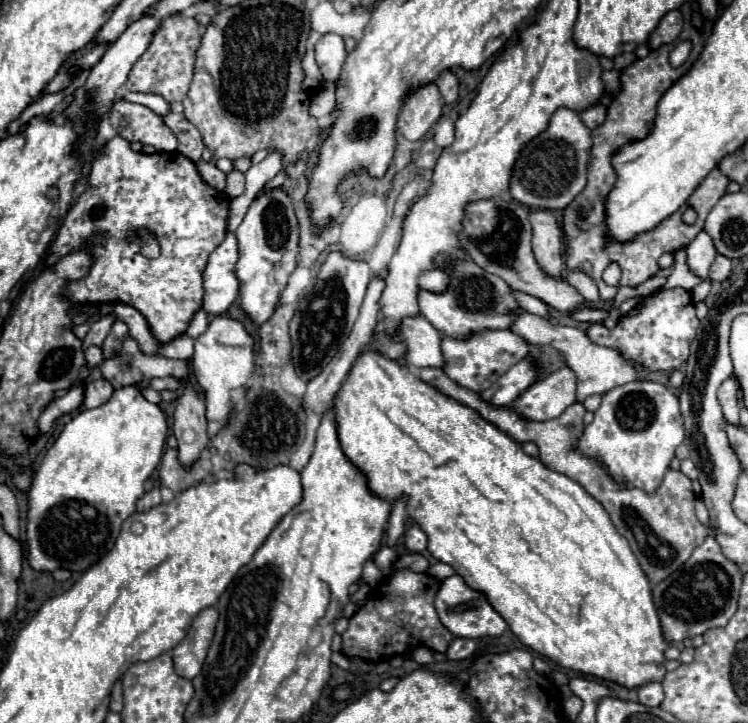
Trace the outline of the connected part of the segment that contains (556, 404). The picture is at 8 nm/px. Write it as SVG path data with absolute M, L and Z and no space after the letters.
M564 366L548 378L532 384L512 404L514 412L532 422L544 422L558 418L570 404L576 402L576 378L574 372Z

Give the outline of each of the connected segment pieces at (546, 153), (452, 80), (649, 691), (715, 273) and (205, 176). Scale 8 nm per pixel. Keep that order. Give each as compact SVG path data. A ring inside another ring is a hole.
M558 108L550 120L548 130L536 136L522 150L510 182L512 198L528 208L534 206L546 206L548 210L566 208L576 198L576 194L580 194L582 188L586 186L590 148L592 148L590 130L586 130L586 126L582 124L580 114L568 108Z
M442 72L438 76L438 82L436 82L442 98L446 104L452 104L456 98L458 98L458 78L452 74L452 72Z
M650 682L642 688L638 688L638 702L644 706L660 706L660 702L664 700L664 692L662 692L662 684L660 682Z
M716 256L716 262L712 264L712 270L710 270L710 280L724 282L730 274L730 268L732 268L732 262L726 256Z
M198 160L196 162L196 168L202 176L202 180L210 186L214 186L216 190L224 190L226 188L226 174L222 174L212 162L206 162L206 160Z

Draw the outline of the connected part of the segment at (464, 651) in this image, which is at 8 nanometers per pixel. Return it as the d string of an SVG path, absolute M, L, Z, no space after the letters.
M456 638L450 644L450 650L446 652L446 656L450 660L464 660L476 652L476 646L478 646L478 642L472 638Z

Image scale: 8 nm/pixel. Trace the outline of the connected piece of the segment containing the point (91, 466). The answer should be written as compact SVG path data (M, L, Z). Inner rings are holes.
M136 384L116 390L110 402L76 414L64 426L28 490L26 554L32 570L64 568L84 574L112 550L122 522L136 512L144 482L162 458L166 430L164 412L150 404Z

